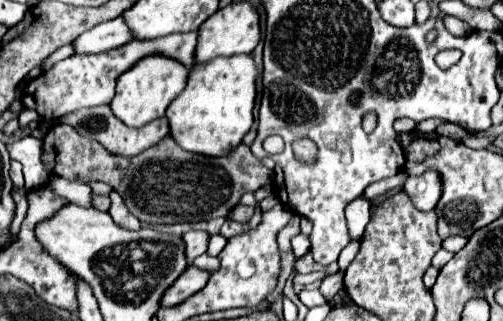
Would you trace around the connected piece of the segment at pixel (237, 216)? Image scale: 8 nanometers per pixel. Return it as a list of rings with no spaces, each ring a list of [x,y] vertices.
[[[237,205],[233,208],[229,213],[229,218],[238,221],[238,222],[245,222],[251,218],[254,213],[254,208],[252,207],[245,207],[244,205]]]

